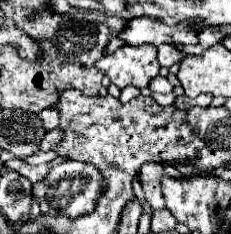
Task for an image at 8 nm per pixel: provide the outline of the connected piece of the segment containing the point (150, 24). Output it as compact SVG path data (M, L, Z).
M137 17L125 23L125 29L121 29L121 33L117 35L121 41L125 41L125 45L131 47L139 47L139 45L161 45L161 43L197 43L197 29L181 23L175 27L167 27L157 19L149 19L149 17Z

